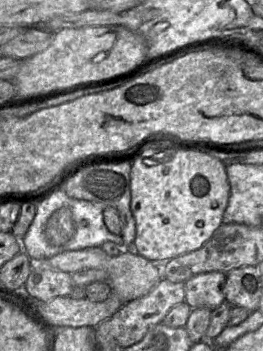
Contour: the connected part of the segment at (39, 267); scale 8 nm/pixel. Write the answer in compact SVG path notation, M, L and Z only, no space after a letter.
M31 260L31 272L23 288L37 301L50 301L58 296L69 296L73 287L71 274L52 267L47 260Z

